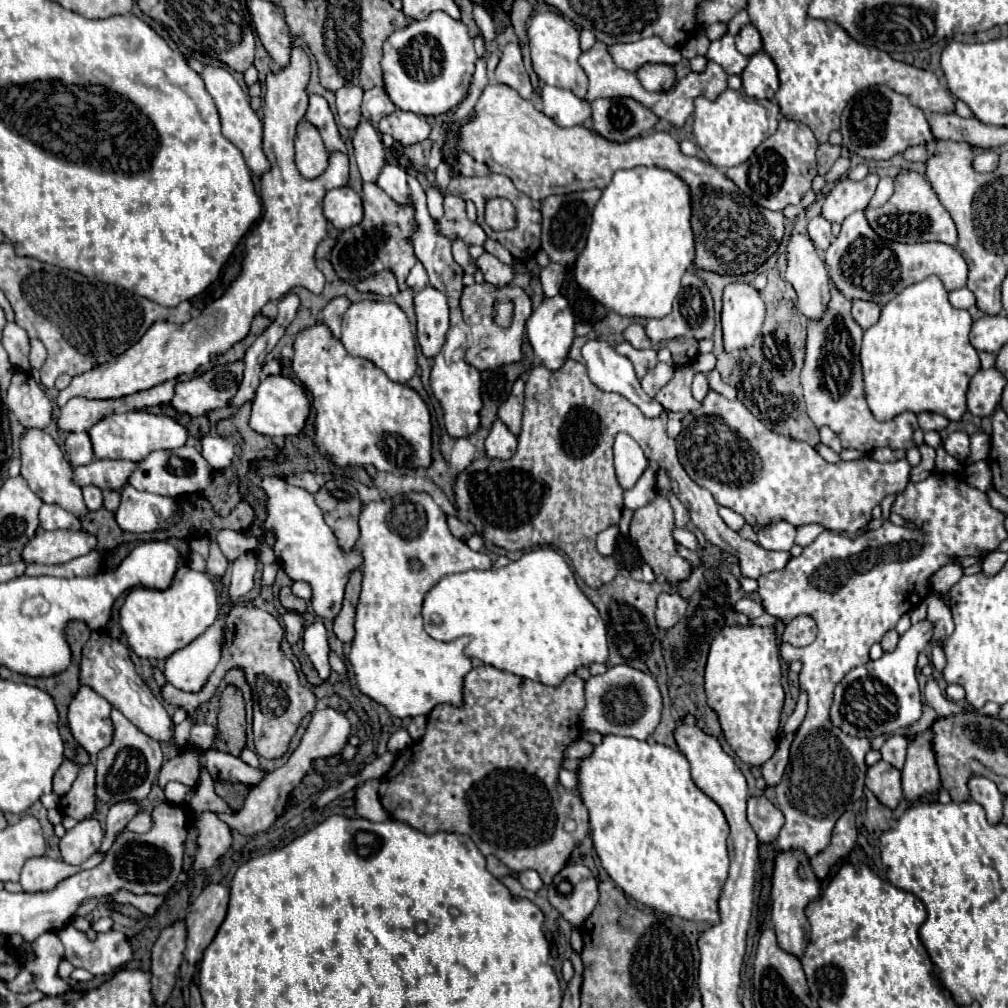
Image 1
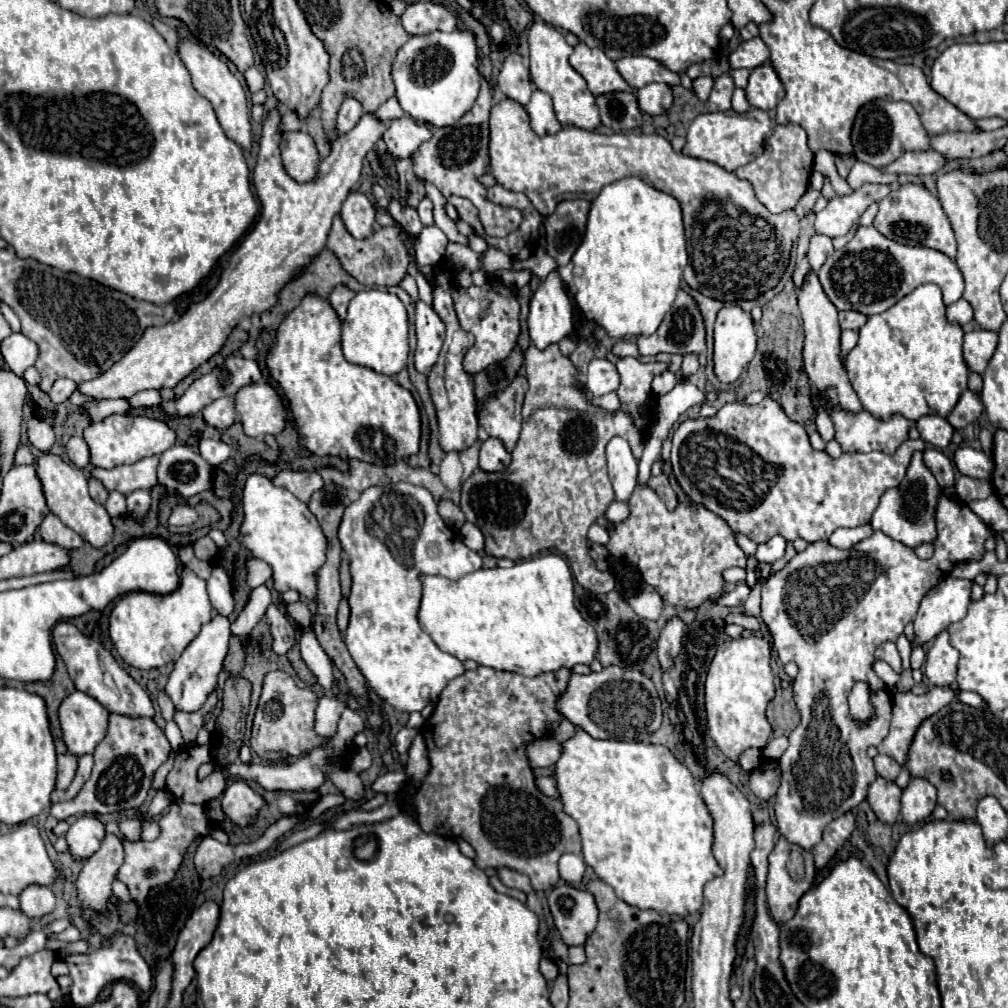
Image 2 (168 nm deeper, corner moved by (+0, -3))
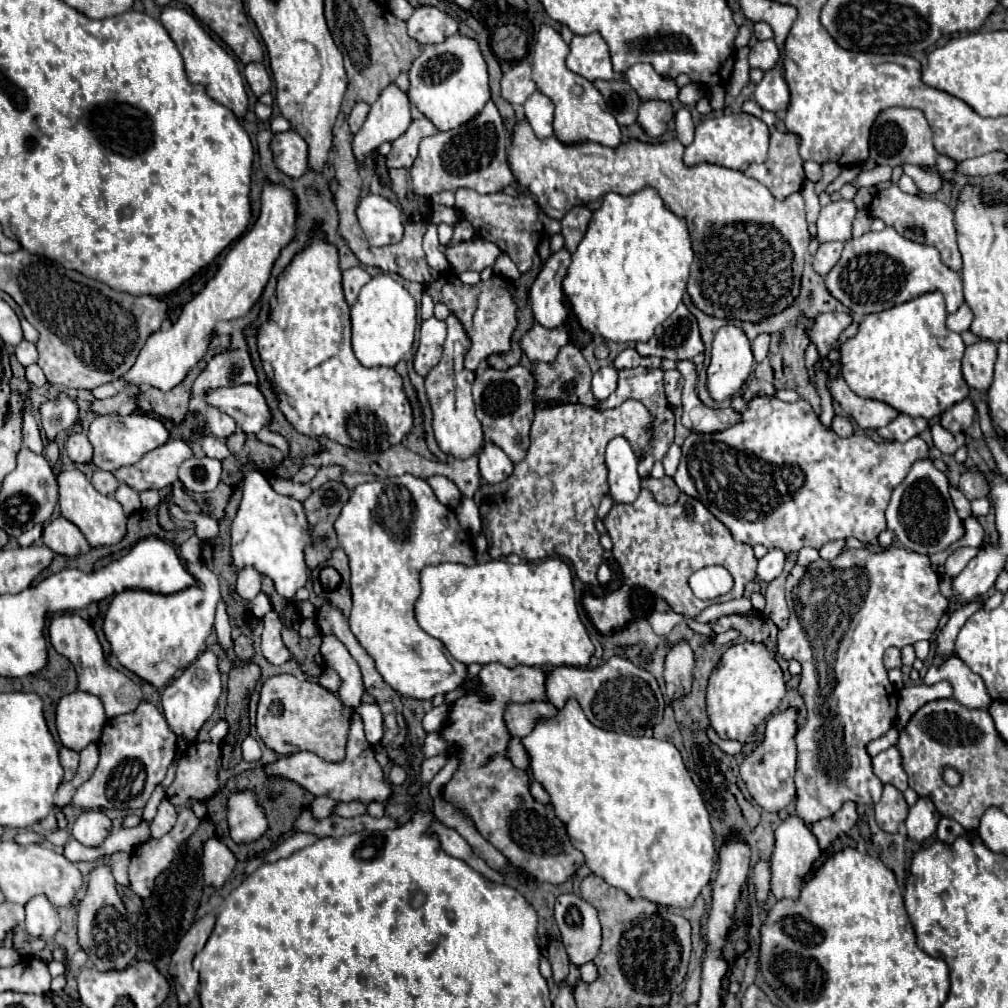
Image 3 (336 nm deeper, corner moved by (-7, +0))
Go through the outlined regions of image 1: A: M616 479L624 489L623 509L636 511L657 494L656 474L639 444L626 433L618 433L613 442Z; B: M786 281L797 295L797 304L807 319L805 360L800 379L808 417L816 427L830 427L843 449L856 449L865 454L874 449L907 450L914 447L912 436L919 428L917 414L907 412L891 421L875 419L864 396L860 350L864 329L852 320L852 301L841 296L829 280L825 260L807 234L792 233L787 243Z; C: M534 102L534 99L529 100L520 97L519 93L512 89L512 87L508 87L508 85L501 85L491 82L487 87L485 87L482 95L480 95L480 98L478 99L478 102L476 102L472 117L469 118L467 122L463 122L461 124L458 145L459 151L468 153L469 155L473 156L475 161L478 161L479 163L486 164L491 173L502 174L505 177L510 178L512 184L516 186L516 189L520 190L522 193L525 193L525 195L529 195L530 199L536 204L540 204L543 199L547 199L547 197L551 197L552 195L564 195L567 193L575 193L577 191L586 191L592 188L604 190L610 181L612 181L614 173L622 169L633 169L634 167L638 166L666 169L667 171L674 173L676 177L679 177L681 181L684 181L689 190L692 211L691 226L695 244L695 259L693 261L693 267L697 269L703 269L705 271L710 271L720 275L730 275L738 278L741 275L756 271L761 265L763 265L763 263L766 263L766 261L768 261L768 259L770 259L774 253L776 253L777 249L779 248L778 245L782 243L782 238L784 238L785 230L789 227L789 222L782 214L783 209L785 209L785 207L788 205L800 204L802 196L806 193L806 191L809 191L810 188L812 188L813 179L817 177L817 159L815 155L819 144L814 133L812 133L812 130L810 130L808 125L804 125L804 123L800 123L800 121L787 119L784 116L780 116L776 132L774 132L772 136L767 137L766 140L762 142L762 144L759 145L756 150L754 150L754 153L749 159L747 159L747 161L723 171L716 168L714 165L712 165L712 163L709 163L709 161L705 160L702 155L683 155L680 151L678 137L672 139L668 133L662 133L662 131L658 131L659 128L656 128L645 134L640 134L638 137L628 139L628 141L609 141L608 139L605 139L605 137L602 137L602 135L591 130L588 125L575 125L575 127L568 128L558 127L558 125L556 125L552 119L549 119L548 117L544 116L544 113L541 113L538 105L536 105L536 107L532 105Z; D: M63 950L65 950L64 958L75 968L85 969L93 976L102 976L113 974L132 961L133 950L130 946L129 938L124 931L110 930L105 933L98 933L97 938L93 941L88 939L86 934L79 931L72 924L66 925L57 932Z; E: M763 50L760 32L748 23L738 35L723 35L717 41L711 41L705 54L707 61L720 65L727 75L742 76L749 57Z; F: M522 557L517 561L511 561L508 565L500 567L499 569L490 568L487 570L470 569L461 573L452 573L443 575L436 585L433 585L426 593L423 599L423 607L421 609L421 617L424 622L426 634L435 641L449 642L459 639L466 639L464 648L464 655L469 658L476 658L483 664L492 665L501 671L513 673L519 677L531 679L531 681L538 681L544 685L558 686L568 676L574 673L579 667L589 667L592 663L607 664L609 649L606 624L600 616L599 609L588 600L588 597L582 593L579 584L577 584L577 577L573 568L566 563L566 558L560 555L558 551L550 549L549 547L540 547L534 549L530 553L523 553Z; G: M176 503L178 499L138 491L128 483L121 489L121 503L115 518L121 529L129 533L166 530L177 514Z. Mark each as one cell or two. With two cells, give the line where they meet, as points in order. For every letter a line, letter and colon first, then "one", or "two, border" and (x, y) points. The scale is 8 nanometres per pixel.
A: two, border (648, 465), (637, 481), (625, 490)
B: two, border (832, 287), (830, 289), (830, 300), (821, 317), (818, 320), (807, 320)
C: two, border (724, 171), (743, 192), (758, 204), (770, 210), (779, 210), (781, 212)
D: one
E: two, border (735, 36), (734, 45), (748, 57)
F: one
G: one

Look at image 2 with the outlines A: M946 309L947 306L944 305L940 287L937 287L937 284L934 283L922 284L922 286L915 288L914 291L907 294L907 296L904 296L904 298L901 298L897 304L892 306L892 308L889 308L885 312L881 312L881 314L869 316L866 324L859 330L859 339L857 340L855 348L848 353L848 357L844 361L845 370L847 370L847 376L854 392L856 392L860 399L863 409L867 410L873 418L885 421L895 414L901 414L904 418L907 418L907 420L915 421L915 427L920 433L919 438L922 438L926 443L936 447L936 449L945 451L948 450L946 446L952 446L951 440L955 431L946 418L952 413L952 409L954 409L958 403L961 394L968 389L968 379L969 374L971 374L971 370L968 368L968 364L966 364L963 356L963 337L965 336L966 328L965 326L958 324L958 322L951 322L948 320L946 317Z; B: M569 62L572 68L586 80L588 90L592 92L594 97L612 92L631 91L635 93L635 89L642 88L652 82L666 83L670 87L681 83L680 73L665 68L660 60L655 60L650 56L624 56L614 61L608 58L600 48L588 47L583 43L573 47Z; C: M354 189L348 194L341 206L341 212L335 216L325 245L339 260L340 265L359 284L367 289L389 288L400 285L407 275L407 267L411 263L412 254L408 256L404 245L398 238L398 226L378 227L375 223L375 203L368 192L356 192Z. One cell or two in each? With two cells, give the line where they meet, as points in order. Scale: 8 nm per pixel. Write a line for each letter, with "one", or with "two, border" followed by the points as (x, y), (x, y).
A: two, border (945, 418), (941, 415), (927, 414), (922, 415), (915, 421)
B: two, border (615, 61), (617, 71), (635, 88)
C: two, border (339, 215), (345, 229), (357, 238), (368, 237), (376, 227)

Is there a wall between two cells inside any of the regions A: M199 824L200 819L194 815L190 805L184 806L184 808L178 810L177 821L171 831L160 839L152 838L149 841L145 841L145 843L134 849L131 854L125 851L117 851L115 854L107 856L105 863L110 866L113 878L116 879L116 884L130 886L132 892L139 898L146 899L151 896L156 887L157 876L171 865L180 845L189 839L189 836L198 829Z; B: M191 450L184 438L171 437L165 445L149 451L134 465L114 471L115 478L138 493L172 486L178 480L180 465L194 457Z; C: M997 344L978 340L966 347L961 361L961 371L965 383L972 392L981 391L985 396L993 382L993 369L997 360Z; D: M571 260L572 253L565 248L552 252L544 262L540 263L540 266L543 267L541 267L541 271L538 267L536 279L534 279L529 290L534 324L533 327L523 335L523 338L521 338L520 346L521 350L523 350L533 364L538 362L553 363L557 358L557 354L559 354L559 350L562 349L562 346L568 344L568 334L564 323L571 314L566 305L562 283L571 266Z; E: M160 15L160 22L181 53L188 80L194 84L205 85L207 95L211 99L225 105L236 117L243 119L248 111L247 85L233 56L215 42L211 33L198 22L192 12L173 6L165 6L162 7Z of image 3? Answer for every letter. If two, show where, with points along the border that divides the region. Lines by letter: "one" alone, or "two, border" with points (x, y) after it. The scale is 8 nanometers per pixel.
A: two, border (130, 854), (127, 867), (127, 878), (130, 885)
B: one
C: one
D: two, border (534, 322), (536, 321), (549, 328), (559, 325), (563, 326)
E: one

